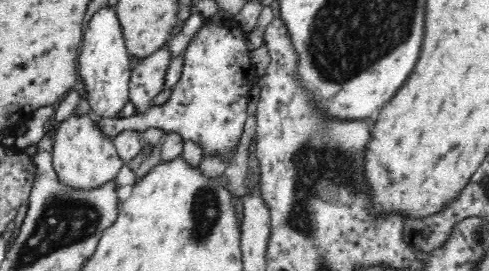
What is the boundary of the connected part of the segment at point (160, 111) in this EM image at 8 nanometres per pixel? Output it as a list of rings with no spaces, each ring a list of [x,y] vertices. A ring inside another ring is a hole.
[[[227,21],[222,24],[205,24],[196,33],[196,36],[188,42],[184,51],[184,64],[179,82],[174,86],[169,101],[160,106],[153,106],[147,113],[132,114],[125,117],[97,119],[103,133],[113,139],[121,132],[137,131],[141,133],[148,126],[160,126],[164,131],[175,132],[181,137],[182,143],[192,141],[201,148],[203,158],[221,158],[226,162],[236,153],[236,149],[243,133],[245,118],[247,117],[247,103],[249,103],[252,80],[255,76],[254,66],[249,56],[250,49],[247,48],[245,32],[235,21]]]

